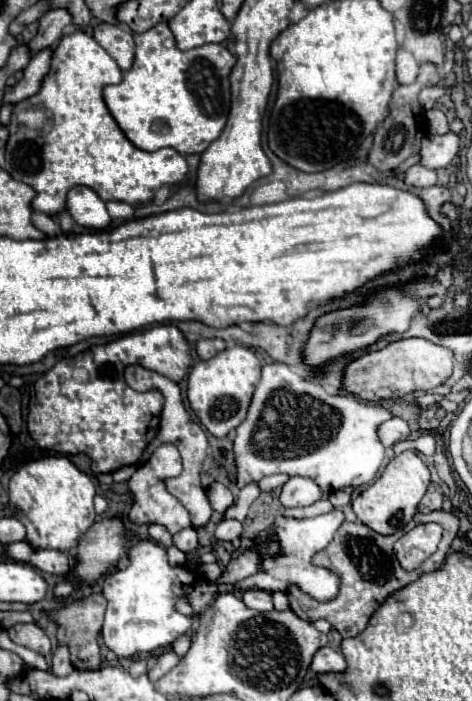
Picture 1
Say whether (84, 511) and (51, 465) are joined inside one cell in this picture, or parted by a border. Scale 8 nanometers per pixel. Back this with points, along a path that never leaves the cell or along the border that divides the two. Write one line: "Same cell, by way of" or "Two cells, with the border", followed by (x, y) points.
Same cell, by way of (82, 510), (75, 477)

